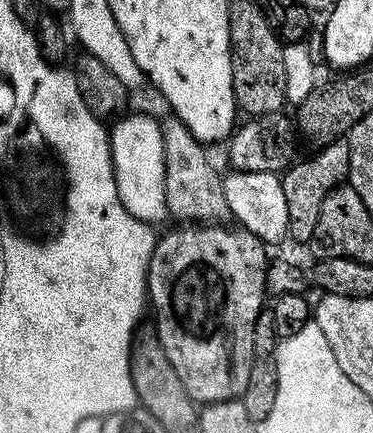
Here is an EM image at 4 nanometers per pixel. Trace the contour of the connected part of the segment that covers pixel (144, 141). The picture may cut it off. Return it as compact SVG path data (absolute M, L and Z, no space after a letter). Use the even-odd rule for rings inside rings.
M130 114L119 117L109 127L110 155L114 161L116 192L120 192L120 204L142 222L159 224L167 221L164 196L164 140L162 127L146 114Z

